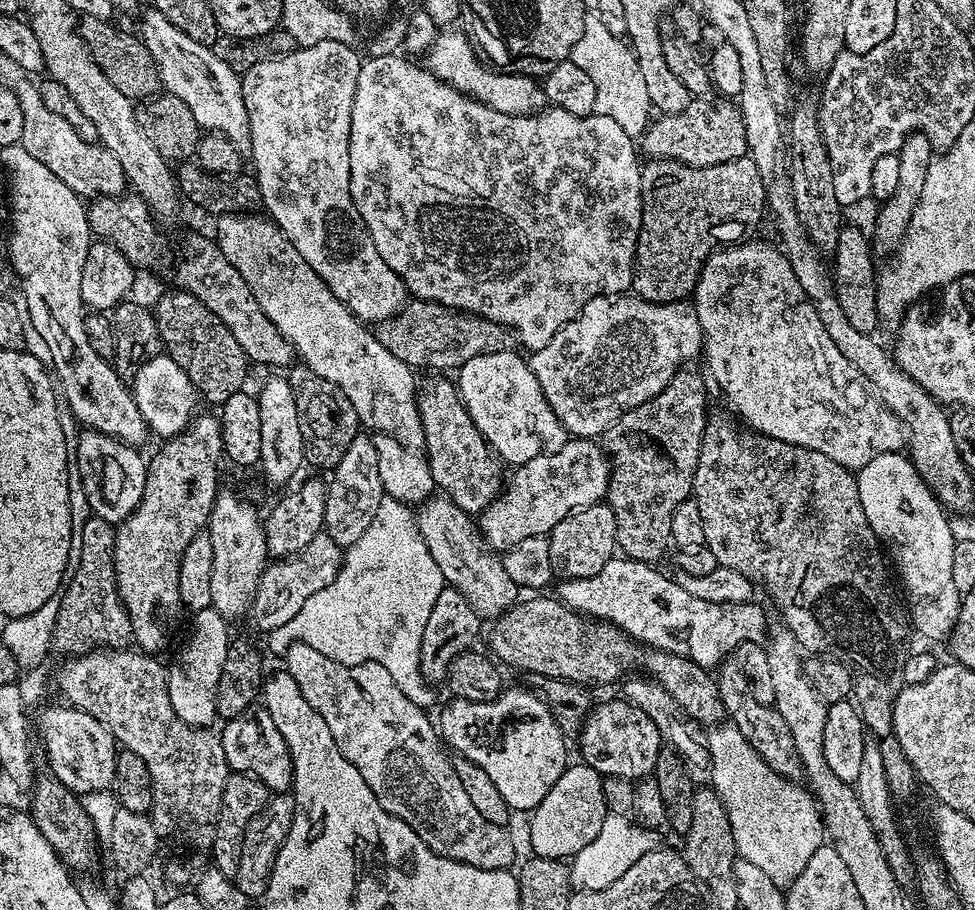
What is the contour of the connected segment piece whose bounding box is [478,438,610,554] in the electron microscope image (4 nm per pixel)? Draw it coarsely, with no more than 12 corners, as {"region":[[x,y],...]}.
{"region":[[592,438],[515,465],[479,513],[493,553],[608,495]]}

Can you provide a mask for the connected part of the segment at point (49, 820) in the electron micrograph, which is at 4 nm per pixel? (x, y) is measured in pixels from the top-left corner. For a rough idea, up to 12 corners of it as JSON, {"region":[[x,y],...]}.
{"region":[[51,774],[30,789],[32,821],[69,869],[96,860],[98,833]]}

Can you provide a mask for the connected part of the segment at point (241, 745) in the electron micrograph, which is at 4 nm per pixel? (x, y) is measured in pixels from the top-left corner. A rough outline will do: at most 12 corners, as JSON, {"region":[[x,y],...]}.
{"region":[[253,706],[218,735],[232,772],[284,794],[292,759],[274,718]]}

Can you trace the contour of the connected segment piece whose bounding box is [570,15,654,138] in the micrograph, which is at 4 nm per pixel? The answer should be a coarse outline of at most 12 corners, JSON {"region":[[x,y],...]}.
{"region":[[585,15],[570,59],[596,106],[643,137],[654,109],[638,58]]}

